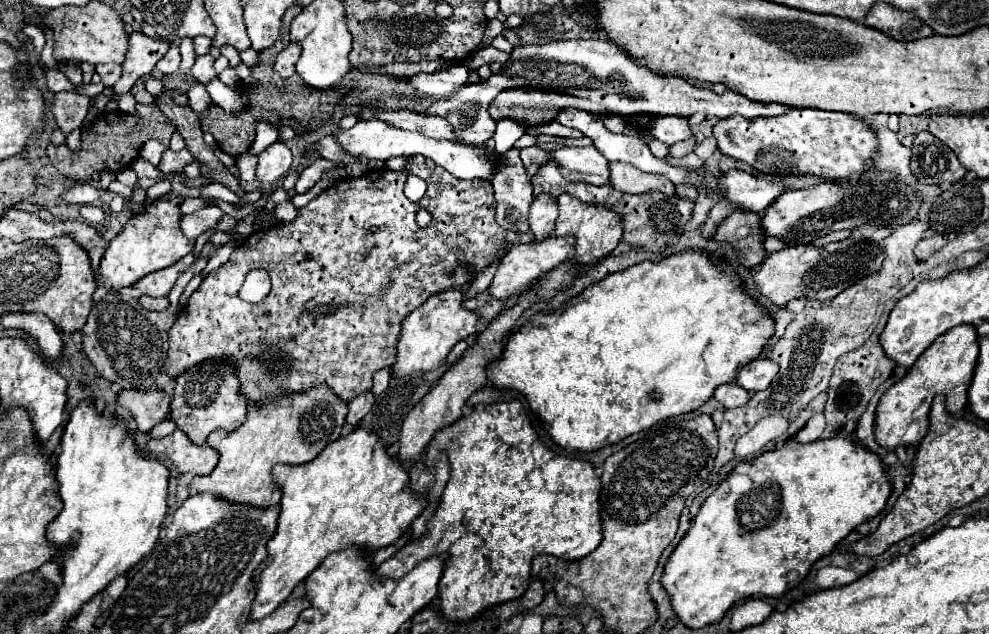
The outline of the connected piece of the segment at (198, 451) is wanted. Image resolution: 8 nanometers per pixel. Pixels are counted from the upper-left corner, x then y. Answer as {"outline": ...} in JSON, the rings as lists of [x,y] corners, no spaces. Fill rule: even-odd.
{"outline":[[[181,429],[163,439],[151,439],[147,449],[151,457],[171,459],[181,473],[209,475],[219,461],[219,453],[215,449],[211,449],[207,443],[195,445]]]}

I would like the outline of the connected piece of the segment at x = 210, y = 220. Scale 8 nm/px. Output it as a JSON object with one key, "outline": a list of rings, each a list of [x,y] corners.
{"outline":[[[205,205],[203,209],[191,213],[191,215],[181,215],[181,231],[189,239],[197,239],[201,233],[213,229],[225,215],[217,205]]]}

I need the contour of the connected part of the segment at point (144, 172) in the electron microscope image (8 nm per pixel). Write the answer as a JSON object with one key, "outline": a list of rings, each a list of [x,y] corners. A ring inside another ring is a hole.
{"outline":[[[139,157],[131,167],[133,167],[133,171],[137,173],[137,177],[153,177],[153,179],[163,177],[161,171],[157,171],[157,169],[155,169],[147,159],[143,159],[143,157]]]}

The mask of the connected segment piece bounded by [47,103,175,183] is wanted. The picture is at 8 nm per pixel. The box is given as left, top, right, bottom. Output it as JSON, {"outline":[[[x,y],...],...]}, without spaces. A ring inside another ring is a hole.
{"outline":[[[139,105],[135,107],[135,113],[119,113],[119,111],[109,111],[109,113],[101,113],[91,127],[83,127],[81,129],[81,147],[79,151],[71,151],[65,143],[63,145],[53,145],[49,143],[47,147],[47,155],[53,163],[53,167],[73,179],[73,181],[81,181],[87,183],[91,181],[91,175],[95,171],[121,171],[121,169],[129,169],[129,165],[139,157],[139,151],[143,147],[145,141],[149,139],[157,139],[165,145],[169,145],[171,135],[175,133],[173,123],[161,113],[161,109],[157,105]]]}

